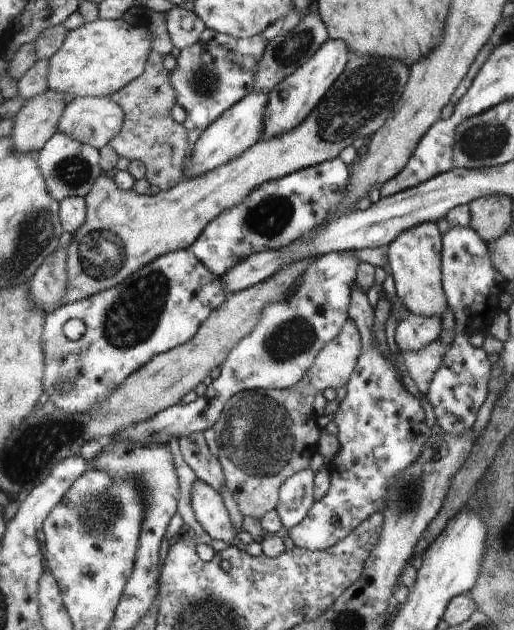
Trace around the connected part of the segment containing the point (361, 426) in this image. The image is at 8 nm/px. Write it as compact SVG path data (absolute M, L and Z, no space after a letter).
M357 283L354 284L353 294L351 295L350 301L350 309L349 315L351 319L356 323L356 327L360 330L360 356L358 357L355 369L349 378L347 384L347 395L343 402L338 405L338 410L331 415L331 420L337 423L337 437L338 442L340 443L339 451L337 455L335 455L335 459L329 464L329 472L330 472L330 488L327 490L327 493L320 499L315 499L313 507L309 509L309 513L305 516L303 521L300 521L295 527L292 527L288 530L288 535L293 540L295 546L299 546L300 548L307 548L308 550L328 550L331 546L335 546L337 542L341 542L343 539L347 538L349 534L352 533L353 530L356 529L357 526L361 526L369 517L382 509L386 505L386 499L389 499L389 482L393 483L393 481L405 471L406 468L412 465L413 462L416 461L417 458L420 457L423 447L425 443L427 443L428 439L432 437L431 431L429 431L429 427L425 425L425 411L423 411L423 407L421 407L421 401L415 397L415 395L411 395L405 387L403 387L403 383L399 381L399 373L397 373L397 367L394 362L391 362L390 359L383 356L383 352L374 344L374 323L375 323L375 309L369 304L369 300L367 300L366 293L357 286Z

